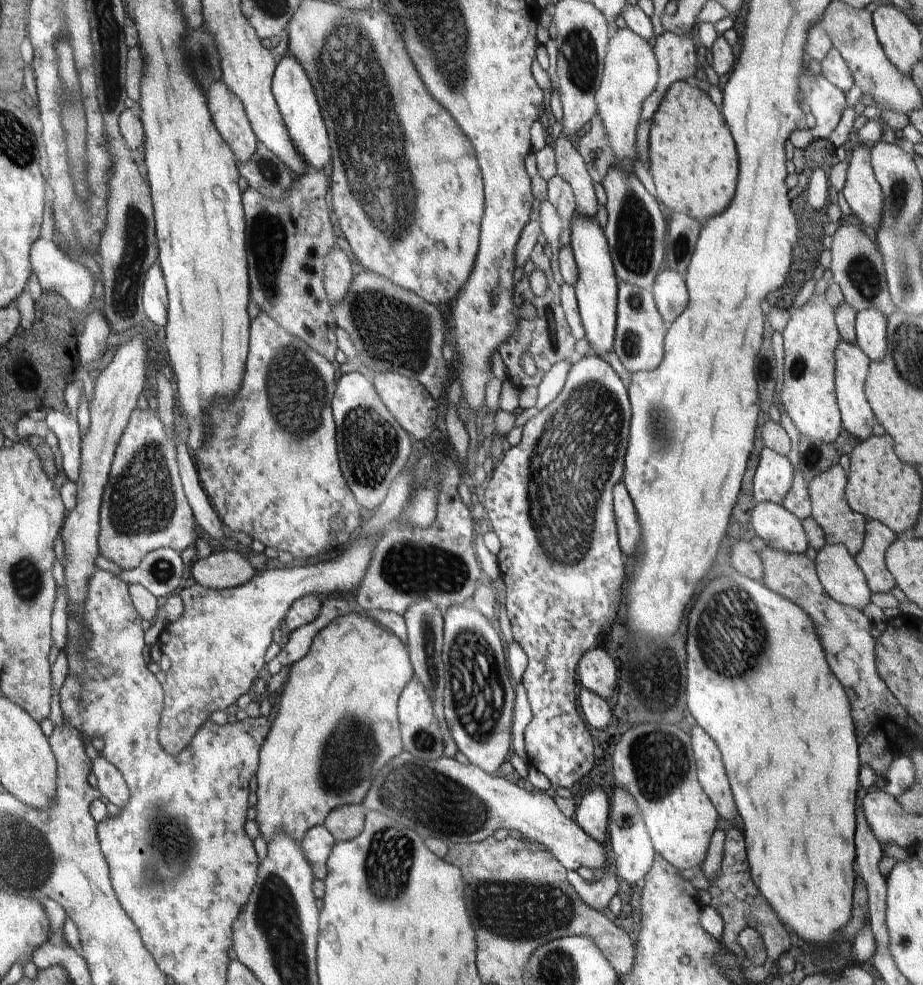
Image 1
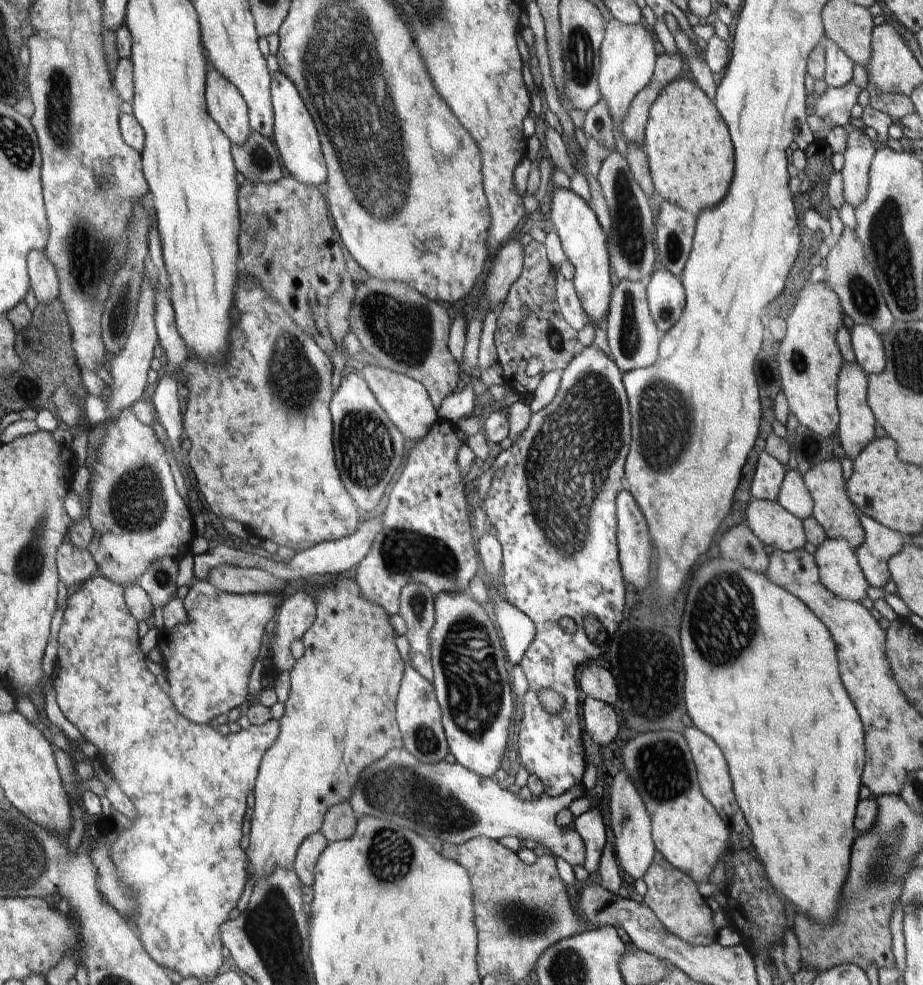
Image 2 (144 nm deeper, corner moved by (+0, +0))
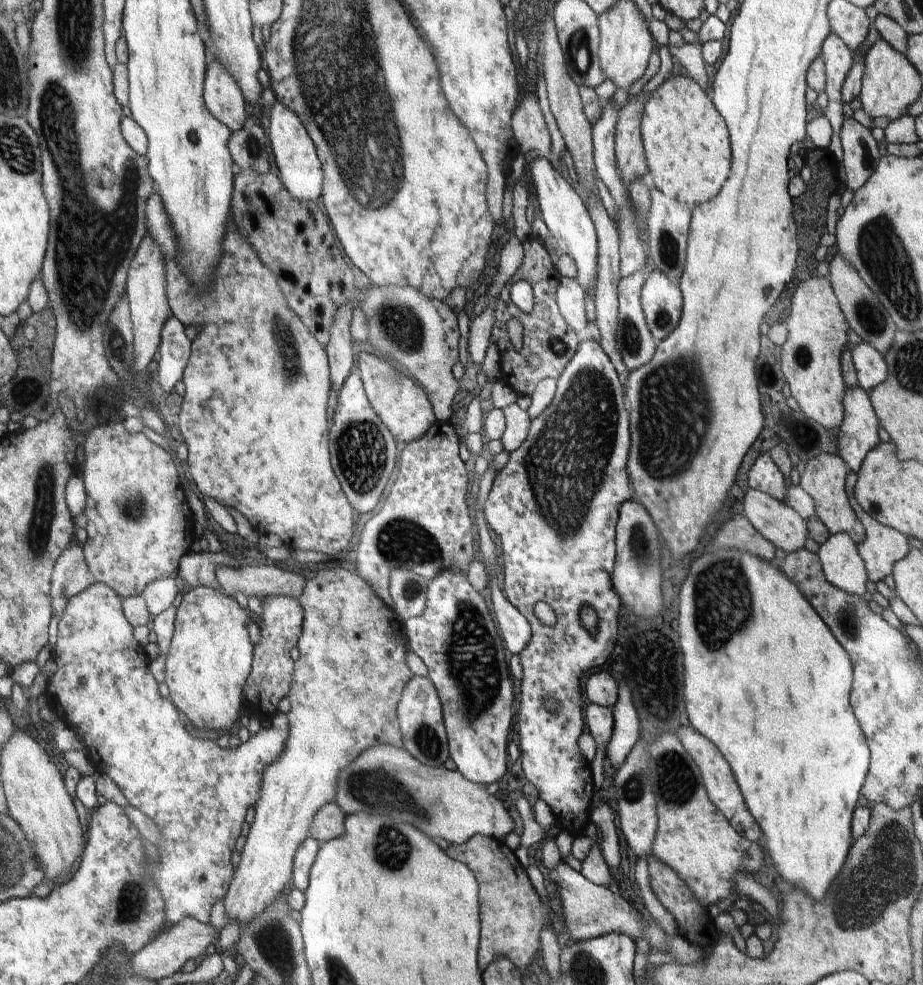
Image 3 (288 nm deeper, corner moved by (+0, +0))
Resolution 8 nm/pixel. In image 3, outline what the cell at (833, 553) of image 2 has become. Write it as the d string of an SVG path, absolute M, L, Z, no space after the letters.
M835 534L829 536L817 550L817 558L821 562L823 576L833 586L841 588L847 594L863 598L867 570L857 552L857 544L851 540L849 534Z

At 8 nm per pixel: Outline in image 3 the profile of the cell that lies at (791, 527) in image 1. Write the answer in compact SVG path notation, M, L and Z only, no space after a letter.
M747 490L743 496L743 516L749 520L749 524L765 538L769 540L779 554L793 554L803 550L803 542L809 538L805 520L787 504L775 500L773 496L761 492L761 490Z

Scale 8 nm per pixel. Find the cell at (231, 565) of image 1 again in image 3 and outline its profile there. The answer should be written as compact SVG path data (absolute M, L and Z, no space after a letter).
M261 562L261 566L255 568L227 568L217 566L215 578L225 592L225 596L235 596L235 592L243 592L247 598L267 598L267 596L283 596L297 600L307 584L307 580L295 572L285 572L275 566L267 566Z

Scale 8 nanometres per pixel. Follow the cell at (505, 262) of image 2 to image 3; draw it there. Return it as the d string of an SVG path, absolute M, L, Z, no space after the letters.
M487 306L479 316L471 316L467 338L467 352L475 364L483 364L491 344L491 328L495 322L493 306Z

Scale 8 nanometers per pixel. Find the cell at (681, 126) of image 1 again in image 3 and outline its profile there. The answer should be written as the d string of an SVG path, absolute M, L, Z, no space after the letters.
M669 76L655 92L647 94L639 130L651 186L689 208L719 192L731 162L727 130L723 118L713 110L709 96L693 78Z

